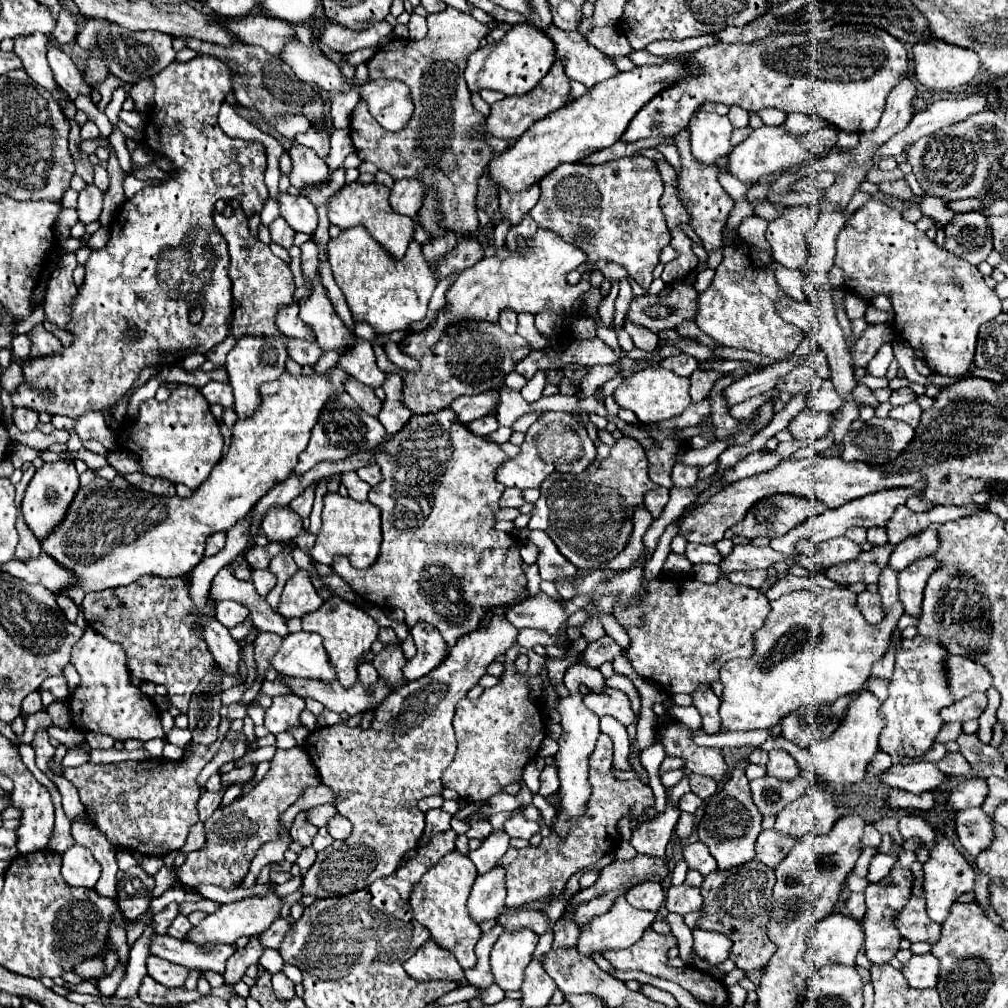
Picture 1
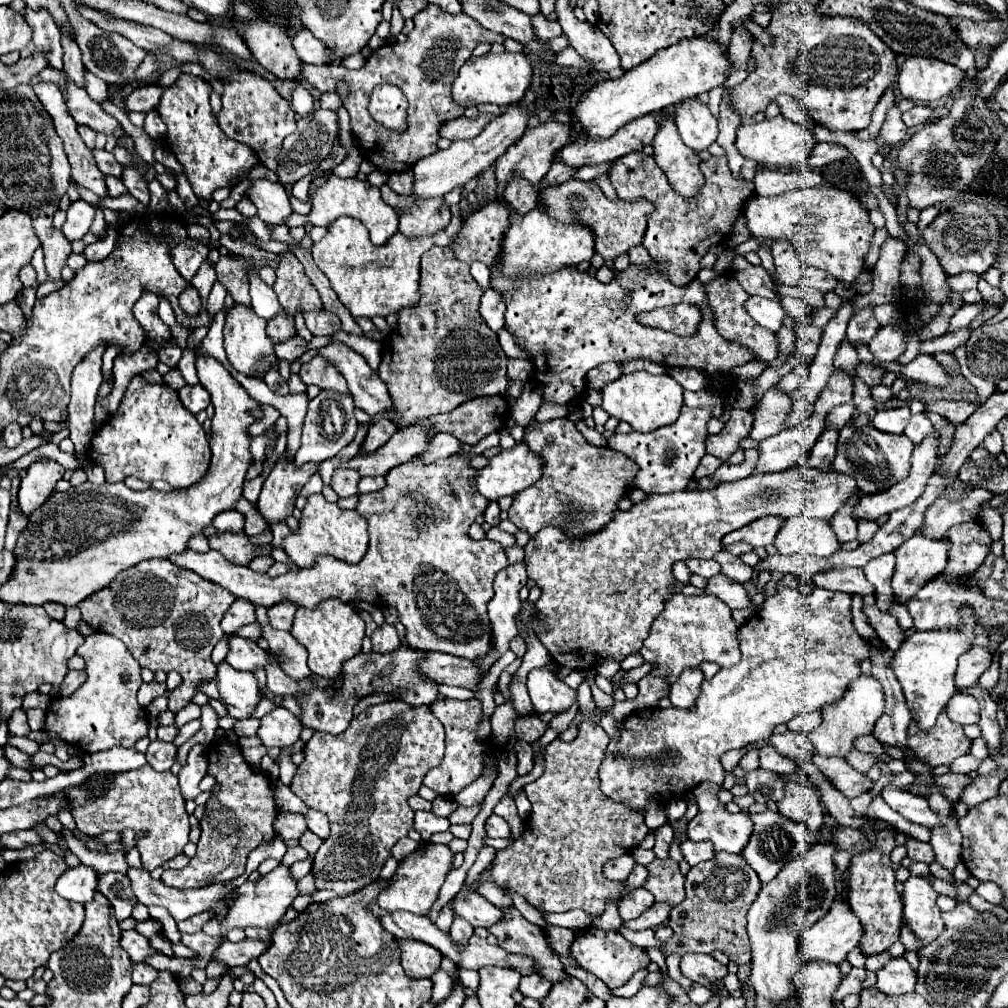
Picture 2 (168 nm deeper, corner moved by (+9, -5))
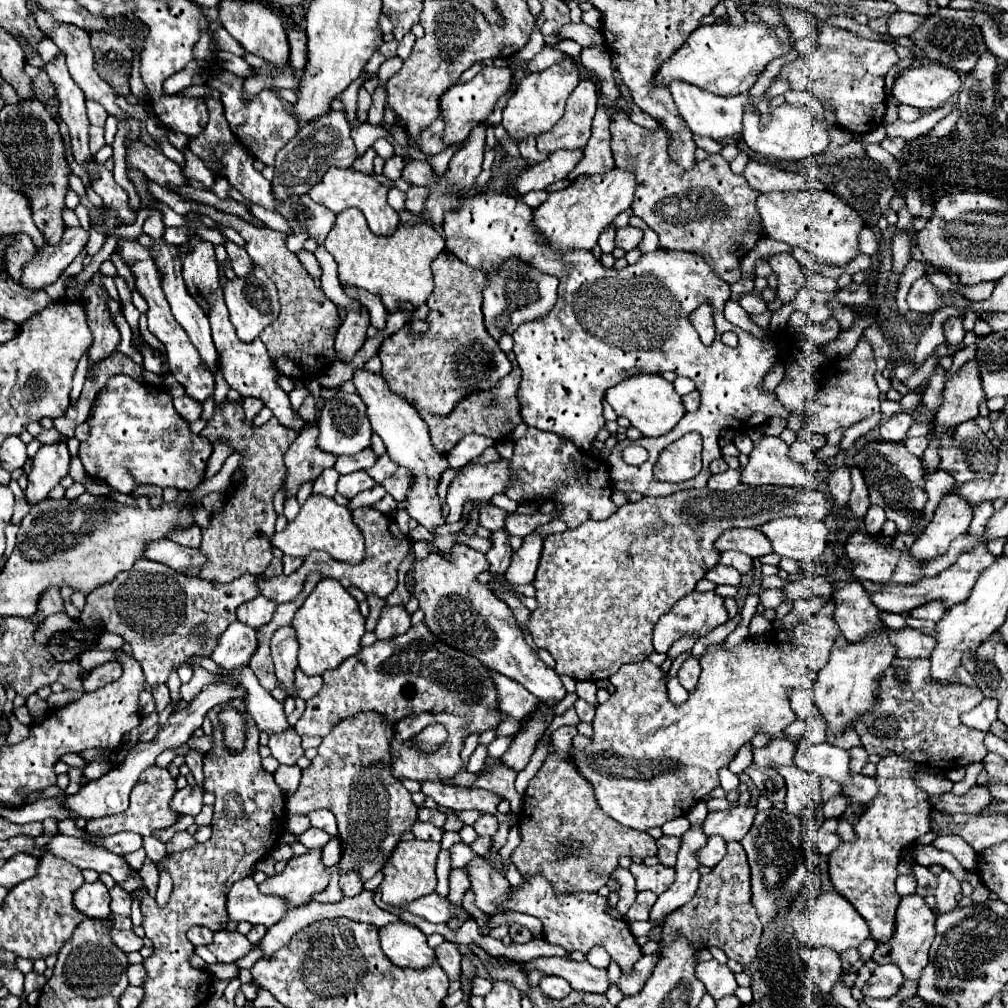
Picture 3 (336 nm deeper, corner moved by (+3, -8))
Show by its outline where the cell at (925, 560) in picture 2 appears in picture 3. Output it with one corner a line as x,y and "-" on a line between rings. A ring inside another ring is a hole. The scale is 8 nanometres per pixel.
956,489
952,495
944,497
944,503
936,507
936,513
930,525
918,535
914,545
910,547
910,557
916,563
930,563
938,555
944,555
950,543
968,533
972,521
972,507
968,507
958,495

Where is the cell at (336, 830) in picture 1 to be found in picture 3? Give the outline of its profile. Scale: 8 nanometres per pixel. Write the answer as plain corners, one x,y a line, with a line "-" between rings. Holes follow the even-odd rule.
328,809
312,811
308,817
310,817
312,827
322,829
322,831
326,831
326,833
330,833
330,835
338,835
338,829
336,829
336,817
334,817

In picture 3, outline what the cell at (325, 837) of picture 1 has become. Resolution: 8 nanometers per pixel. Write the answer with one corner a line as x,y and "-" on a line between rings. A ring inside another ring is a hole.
310,827
308,831
304,831
304,833
298,837
298,841
300,841
304,847
308,847
308,849
322,849
330,839
332,839
332,835
328,835
326,831
314,829
314,827

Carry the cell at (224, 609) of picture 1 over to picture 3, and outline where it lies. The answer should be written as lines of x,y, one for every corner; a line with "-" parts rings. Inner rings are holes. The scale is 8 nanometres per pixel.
256,597
252,601
246,601
238,607
236,615
240,623
246,623
252,629
258,629
262,625
266,625
272,619
272,613
276,609
276,603
272,603
266,597

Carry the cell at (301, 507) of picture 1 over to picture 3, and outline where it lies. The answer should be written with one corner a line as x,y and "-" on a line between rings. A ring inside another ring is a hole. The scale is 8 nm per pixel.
326,469
316,481
314,481
314,487
312,487
312,493
314,495
326,495
326,497
332,497
336,493
336,481
338,481
338,473
334,469

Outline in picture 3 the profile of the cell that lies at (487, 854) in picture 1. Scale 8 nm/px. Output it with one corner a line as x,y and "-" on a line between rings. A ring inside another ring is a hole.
444,941
442,945
438,945
436,947
436,961
444,969
444,973
448,975
450,981
460,979
460,951
454,943

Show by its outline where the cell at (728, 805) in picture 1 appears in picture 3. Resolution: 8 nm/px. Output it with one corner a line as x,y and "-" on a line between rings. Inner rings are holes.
736,807
728,811
712,811
708,813
704,821
704,835
720,835
726,843
728,841
742,841
744,835
750,831
754,821
756,809
752,811
748,807

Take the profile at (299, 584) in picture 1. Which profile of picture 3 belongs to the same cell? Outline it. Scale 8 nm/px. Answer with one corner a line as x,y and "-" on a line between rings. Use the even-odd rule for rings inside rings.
292,625
288,627
280,627
274,635
272,635
272,659
274,659
274,669
276,669
276,677
280,683
284,683
284,687
288,689
290,697
296,697
294,687
292,687
292,679
294,679
294,669
298,665
296,661
296,653
298,653
298,641
296,641
296,631

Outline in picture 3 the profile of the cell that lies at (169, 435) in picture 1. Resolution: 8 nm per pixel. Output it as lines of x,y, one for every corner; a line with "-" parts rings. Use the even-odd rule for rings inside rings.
120,373
102,389
94,415
90,417
90,435
80,443
78,457
90,477
96,475
116,491
130,493
136,483
176,487
178,491
196,489
204,481
210,453
212,443
190,431
188,421
176,413
172,395
166,389

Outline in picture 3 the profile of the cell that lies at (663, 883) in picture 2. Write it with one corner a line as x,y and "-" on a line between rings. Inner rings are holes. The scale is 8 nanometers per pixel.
632,863
630,871
636,877
636,891
646,891
648,889
648,891
654,891
656,895
660,895
660,893
668,891
670,885
676,881
674,867
666,867
662,863
654,865
654,867

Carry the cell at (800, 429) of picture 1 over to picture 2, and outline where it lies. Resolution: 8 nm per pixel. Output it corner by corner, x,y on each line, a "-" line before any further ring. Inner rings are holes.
816,412
792,430
782,430
776,436
758,442
758,462
754,472
784,472
802,464
824,428
824,414

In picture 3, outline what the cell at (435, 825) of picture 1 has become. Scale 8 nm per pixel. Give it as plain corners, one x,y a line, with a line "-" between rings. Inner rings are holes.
420,807
418,819
424,821
424,823
432,823
432,825
436,825
436,827
440,827
440,829
442,829
444,823
446,823
446,815
444,815
442,811
438,811
438,809
428,809
428,807

